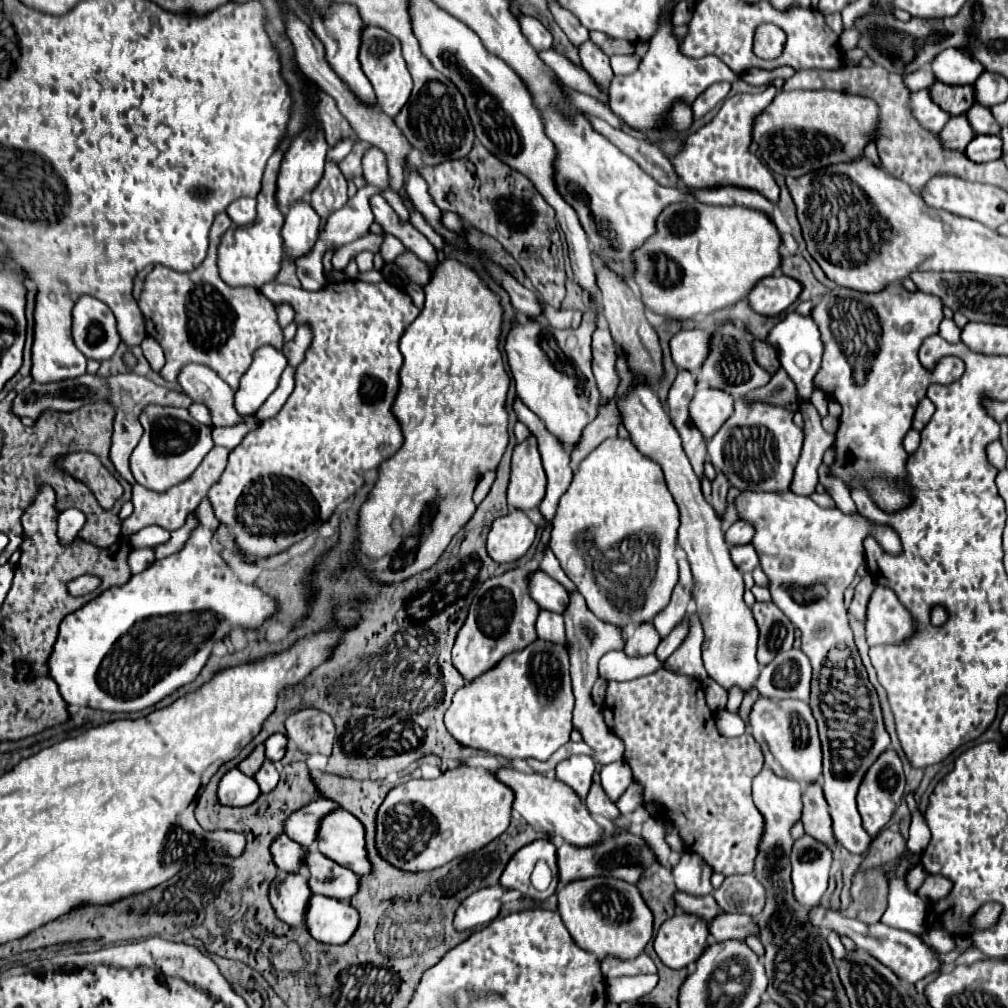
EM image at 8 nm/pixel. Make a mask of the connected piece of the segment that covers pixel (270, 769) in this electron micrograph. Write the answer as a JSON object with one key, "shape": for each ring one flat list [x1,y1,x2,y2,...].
{"shape":[[266,760,266,762,262,764,262,768,260,768,260,770,256,772,256,776,254,776,254,780,258,782,258,786,260,786,262,792,270,792,270,790,278,784,278,778,280,778,280,774,278,774,276,766,274,766,270,760]]}

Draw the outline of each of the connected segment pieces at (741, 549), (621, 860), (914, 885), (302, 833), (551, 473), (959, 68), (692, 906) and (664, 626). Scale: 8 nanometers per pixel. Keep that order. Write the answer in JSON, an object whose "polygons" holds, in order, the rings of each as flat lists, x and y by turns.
{"polygons":[[[744,544,744,546,732,546,730,548,730,556,732,562,738,570,742,572,752,572,758,566,758,554,754,550,752,544]],[[630,832,620,834,614,840,604,840,602,844,592,846,592,848,576,848,570,844,562,844,558,848,556,856,558,856,560,884,568,884,568,882,592,878,592,876,612,876,612,878,620,878,620,880,626,880,630,884,636,884,644,874,652,874,652,866,656,862,654,854,644,844,644,840,640,836,630,834]],[[918,864,916,868,912,868,908,874,906,874,906,886,908,886,908,890,910,892,918,892,918,888,924,884,924,880,926,880,926,876,928,876,928,872]],[[322,798,318,802,310,802,286,820,284,834,288,834,294,842,298,842,306,850,306,848,314,846,314,842,318,838,318,822,322,822,322,818,326,814,330,814,338,808,340,808,338,802,330,802,326,798]],[[520,398,514,400,514,412,516,412,518,420,524,422,530,428,530,432,538,438,538,450,540,450,544,470,548,476,548,488,546,488,546,496,540,504,540,512,550,522,556,512,560,496,568,490,570,480,574,476,570,470,570,464,568,464,570,456,568,456,566,446,562,446,562,442,554,434,550,434,550,430,546,430,544,422,524,402,520,402]],[[946,48,932,60,932,72,938,82,954,86,972,85,984,72,984,68,968,52,958,48]],[[676,892,674,898,682,906,684,912,696,914,696,916,704,918,706,922,712,922,722,912,718,902,710,894,708,896,690,896,690,894,684,894,684,892]],[[676,550,676,558,678,558,678,568,680,568,680,576,678,576,678,584,674,586,672,592,672,600,670,604,654,618,654,626,660,632,660,636,668,636,670,628,674,628,688,612,690,600,692,600,692,574,690,574,690,566,686,560,686,554,682,550]]]}

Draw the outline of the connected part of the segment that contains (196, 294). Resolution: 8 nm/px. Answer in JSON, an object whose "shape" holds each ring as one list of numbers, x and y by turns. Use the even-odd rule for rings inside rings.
{"shape":[[224,212,214,218,210,230,210,250,198,270,174,272,166,266,154,266,154,270,146,276,138,306,146,318,148,336,156,338,164,348,166,364,160,370,160,376,166,382,178,382,178,370,194,362,212,368,236,390,258,346,272,344,282,348,284,344,274,304,264,298,258,288,230,288,218,276,216,248,230,224,232,222]]}

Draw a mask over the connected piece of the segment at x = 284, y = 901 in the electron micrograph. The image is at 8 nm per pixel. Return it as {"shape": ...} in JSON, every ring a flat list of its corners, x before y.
{"shape":[[306,868,298,874,278,874,270,884,270,902,280,920,290,926,302,926,312,890,306,886]]}

